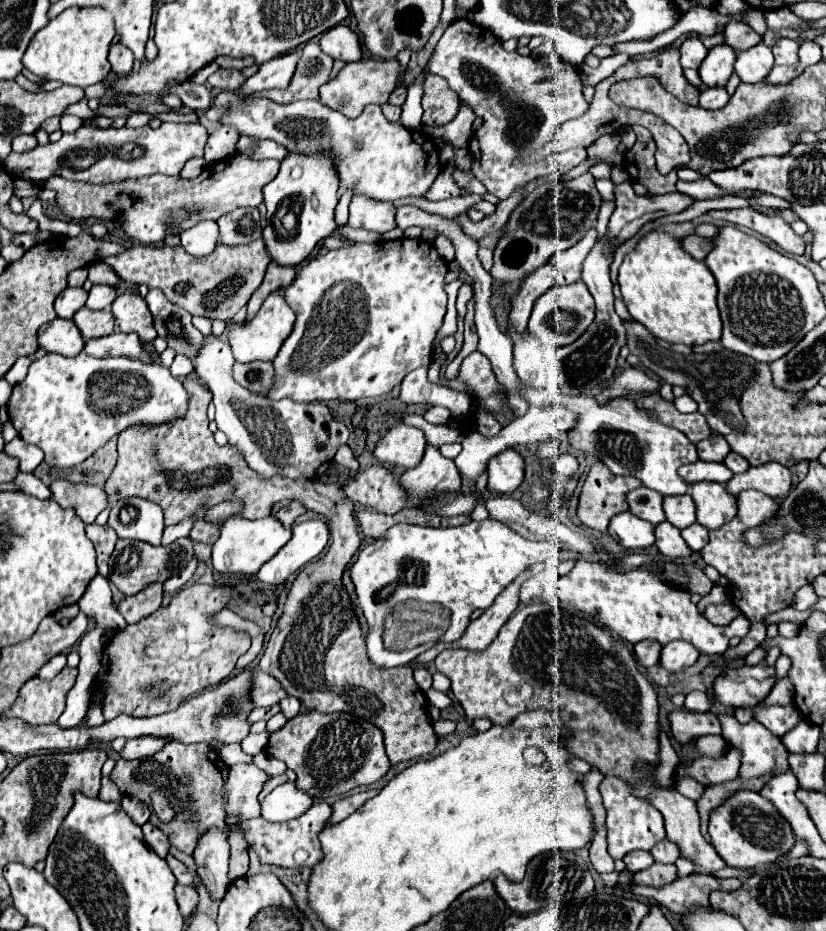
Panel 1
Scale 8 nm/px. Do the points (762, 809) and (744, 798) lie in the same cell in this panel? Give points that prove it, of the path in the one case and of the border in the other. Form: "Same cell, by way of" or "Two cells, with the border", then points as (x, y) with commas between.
Same cell, by way of (755, 799)

